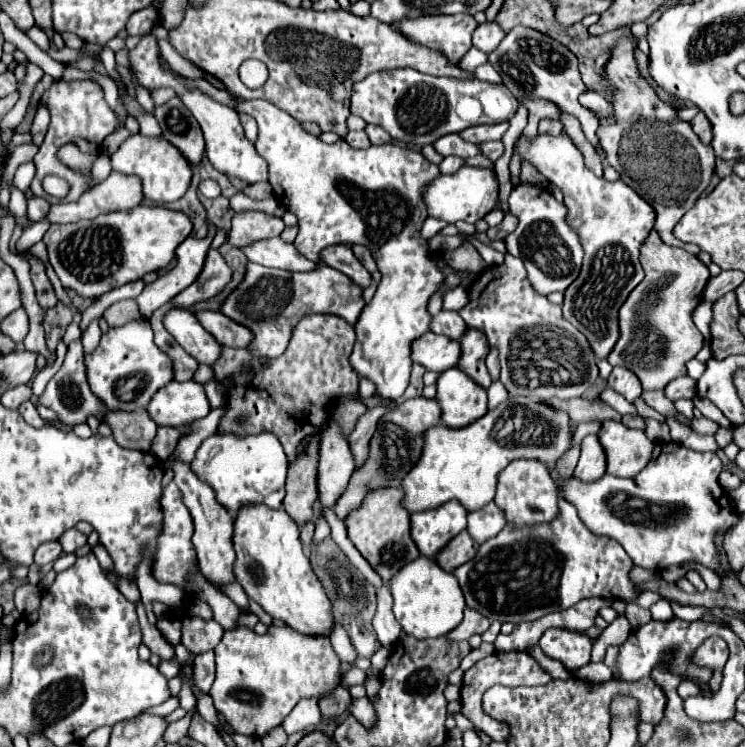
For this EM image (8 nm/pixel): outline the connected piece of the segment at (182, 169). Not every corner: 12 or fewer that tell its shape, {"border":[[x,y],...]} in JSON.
{"border":[[137,133],[109,155],[145,199],[181,199],[191,167],[165,139]]}

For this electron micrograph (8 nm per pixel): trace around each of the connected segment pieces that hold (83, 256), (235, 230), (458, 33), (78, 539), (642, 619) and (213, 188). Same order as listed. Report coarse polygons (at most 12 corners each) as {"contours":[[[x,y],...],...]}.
{"contours":[[[137,205],[43,241],[85,299],[165,267],[193,225]],[[261,211],[237,213],[229,233],[233,247],[279,237],[285,223]],[[471,15],[401,19],[407,39],[457,65],[477,23]],[[67,529],[59,537],[63,553],[87,543],[87,535]],[[634,603],[627,605],[625,615],[633,628],[652,619],[648,609]],[[215,181],[201,182],[199,191],[206,198],[220,196],[221,188]]]}

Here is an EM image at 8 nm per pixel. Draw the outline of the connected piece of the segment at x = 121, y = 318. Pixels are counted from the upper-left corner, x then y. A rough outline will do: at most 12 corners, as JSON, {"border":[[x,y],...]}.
{"border":[[135,299],[113,303],[103,317],[109,327],[145,319]]}

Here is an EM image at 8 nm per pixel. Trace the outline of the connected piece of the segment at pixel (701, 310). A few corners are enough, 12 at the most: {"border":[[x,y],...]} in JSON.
{"border":[[701,301],[693,311],[693,321],[705,343],[709,343],[711,301]]}

